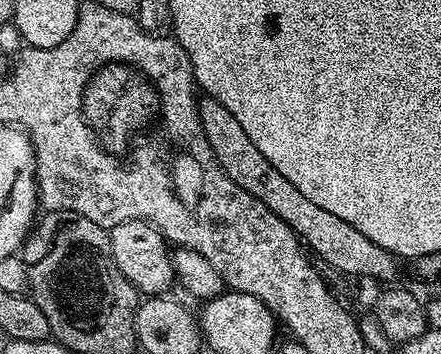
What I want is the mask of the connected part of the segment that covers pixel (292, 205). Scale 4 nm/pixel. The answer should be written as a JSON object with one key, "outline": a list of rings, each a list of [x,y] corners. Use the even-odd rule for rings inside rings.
{"outline":[[[202,95],[198,99],[197,109],[207,146],[211,146],[211,154],[215,154],[227,178],[231,178],[235,186],[243,186],[243,190],[247,190],[251,198],[259,198],[259,202],[263,202],[263,206],[267,206],[271,214],[279,217],[321,264],[329,264],[348,278],[370,276],[373,280],[396,281],[393,279],[397,276],[398,257],[383,250],[383,246],[375,246],[375,242],[371,242],[367,234],[359,234],[359,230],[355,230],[351,222],[343,222],[343,218],[323,210],[323,206],[315,206],[311,198],[303,198],[302,192],[291,182],[287,182],[287,178],[283,178],[283,174],[279,174],[279,170],[275,170],[275,166],[271,166],[271,162],[267,162],[263,154],[259,154],[259,146],[255,146],[255,142],[247,138],[247,130],[239,126],[235,114],[231,114],[231,110],[223,106],[223,102]]]}

